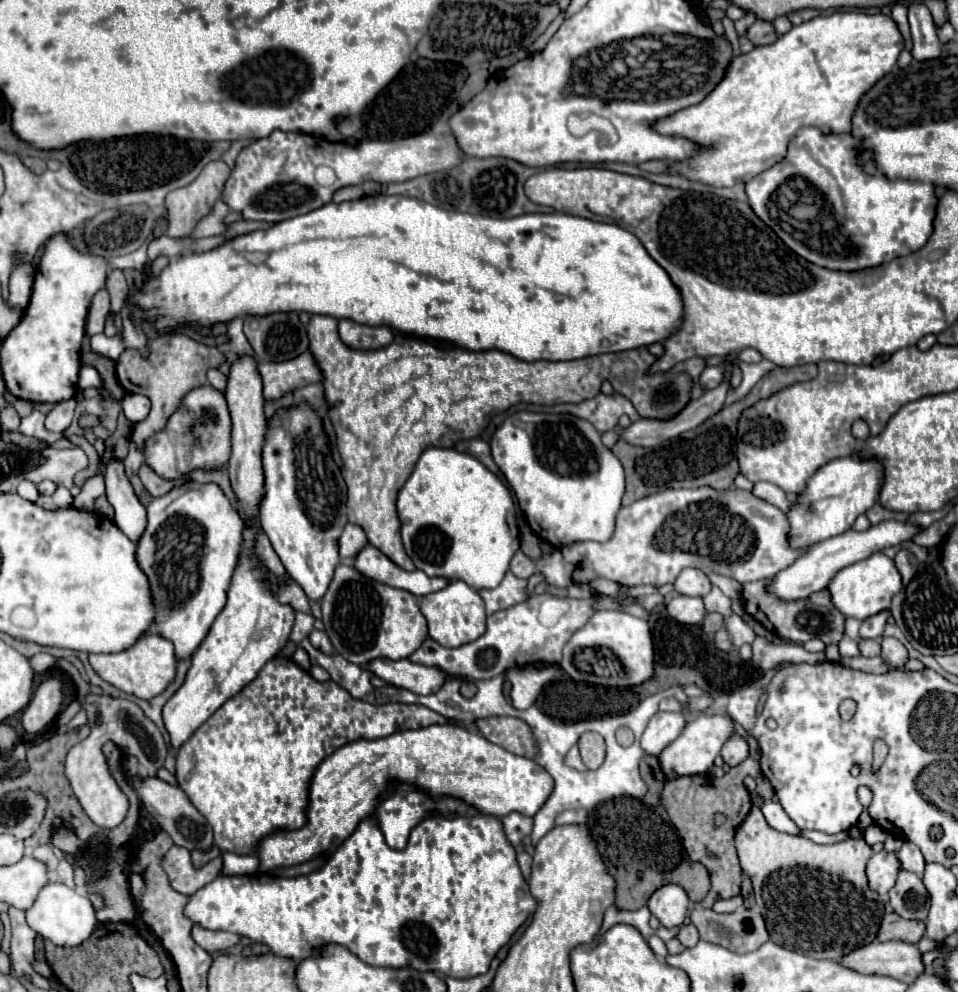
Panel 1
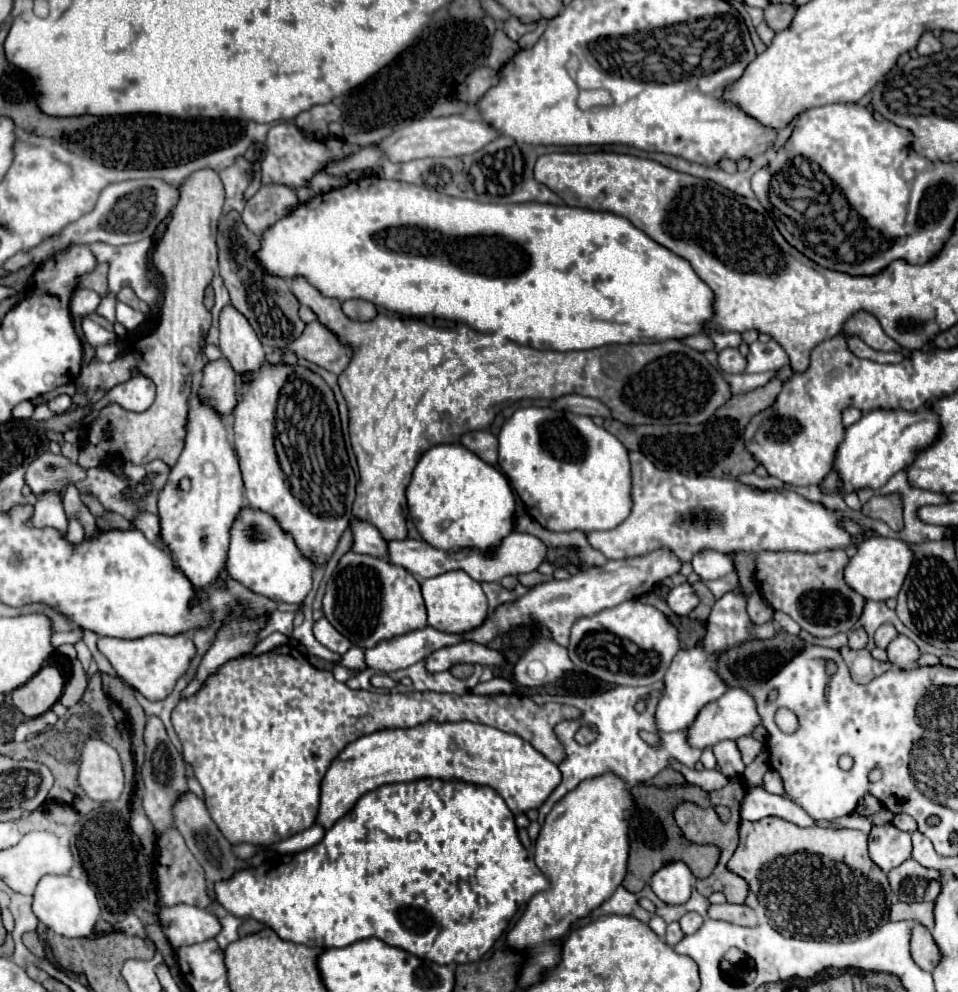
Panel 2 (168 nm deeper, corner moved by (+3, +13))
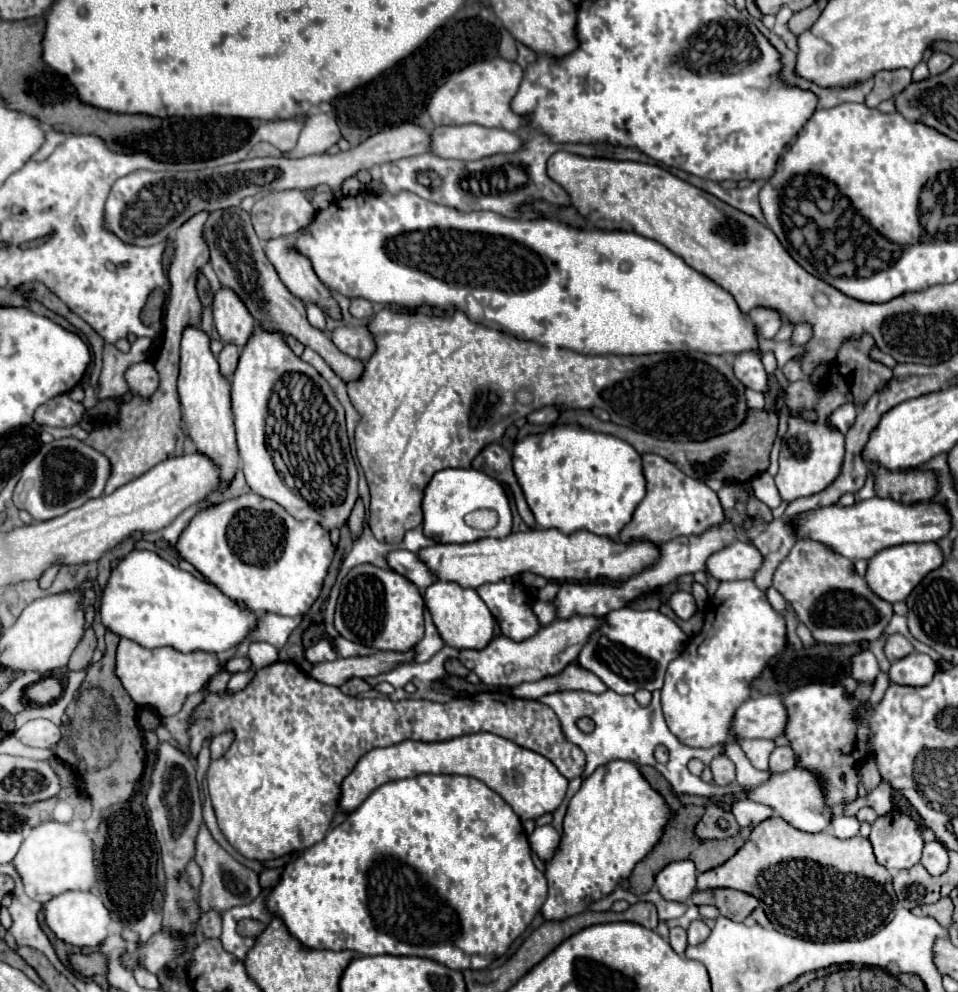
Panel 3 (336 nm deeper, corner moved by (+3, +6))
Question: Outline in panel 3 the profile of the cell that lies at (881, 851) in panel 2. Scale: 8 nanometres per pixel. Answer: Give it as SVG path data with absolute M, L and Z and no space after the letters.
M898 811L874 821L870 843L874 847L876 861L888 871L900 871L916 865L924 847L916 821Z

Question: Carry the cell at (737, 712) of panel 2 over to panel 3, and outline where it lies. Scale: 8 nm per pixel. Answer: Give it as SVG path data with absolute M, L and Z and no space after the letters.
M776 695L750 697L744 701L730 725L730 733L736 741L742 739L776 739L784 733L786 709L782 699Z

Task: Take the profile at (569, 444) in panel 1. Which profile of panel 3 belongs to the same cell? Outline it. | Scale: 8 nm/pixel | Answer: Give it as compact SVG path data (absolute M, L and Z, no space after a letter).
M574 423L554 425L542 435L516 441L512 469L538 527L558 529L564 535L590 531L600 537L616 537L646 495L640 455L634 447Z

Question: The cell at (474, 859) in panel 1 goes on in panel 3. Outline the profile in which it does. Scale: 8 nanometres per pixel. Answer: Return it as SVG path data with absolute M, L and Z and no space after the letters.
M418 775L412 779L400 779L386 783L370 793L370 797L352 811L338 827L334 827L322 841L306 849L300 857L288 863L282 871L280 881L272 887L266 897L266 909L274 917L282 917L288 933L308 949L330 949L330 951L356 951L360 955L414 955L438 961L450 969L484 969L496 957L504 955L512 941L526 931L534 915L546 901L548 887L544 873L534 865L526 833L518 815L512 807L482 781L464 775Z

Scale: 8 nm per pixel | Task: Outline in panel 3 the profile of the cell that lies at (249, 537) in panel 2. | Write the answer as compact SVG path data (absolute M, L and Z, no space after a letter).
M254 493L226 499L222 503L198 511L192 517L190 525L182 531L176 549L186 561L190 561L202 575L208 577L212 585L216 585L230 599L244 603L248 609L256 613L268 611L276 615L304 615L312 607L312 603L320 595L324 577L328 573L334 555L330 535L324 527L320 527L312 519L296 521L278 503L262 499Z

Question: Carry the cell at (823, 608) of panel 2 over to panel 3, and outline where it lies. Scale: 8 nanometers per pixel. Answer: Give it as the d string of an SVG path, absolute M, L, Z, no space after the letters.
M796 541L774 573L774 587L794 609L818 643L858 643L882 635L892 617L892 605L876 597L854 571L854 563L820 543Z

